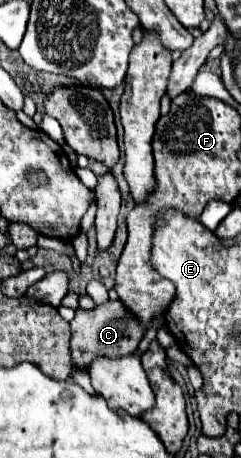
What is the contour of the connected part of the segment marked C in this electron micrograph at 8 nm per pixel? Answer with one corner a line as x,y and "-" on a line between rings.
109,300
101,306
95,306
93,310
77,308
75,318
71,320
71,356
73,356
73,362
79,368
87,368
91,364
91,360
99,358
99,356
133,354
137,350
137,344
141,342
143,334
153,324
163,326
163,314
157,314
151,322
143,324
141,320
137,320
137,316
131,310
127,310
125,304
121,304
121,300
115,300
115,302

